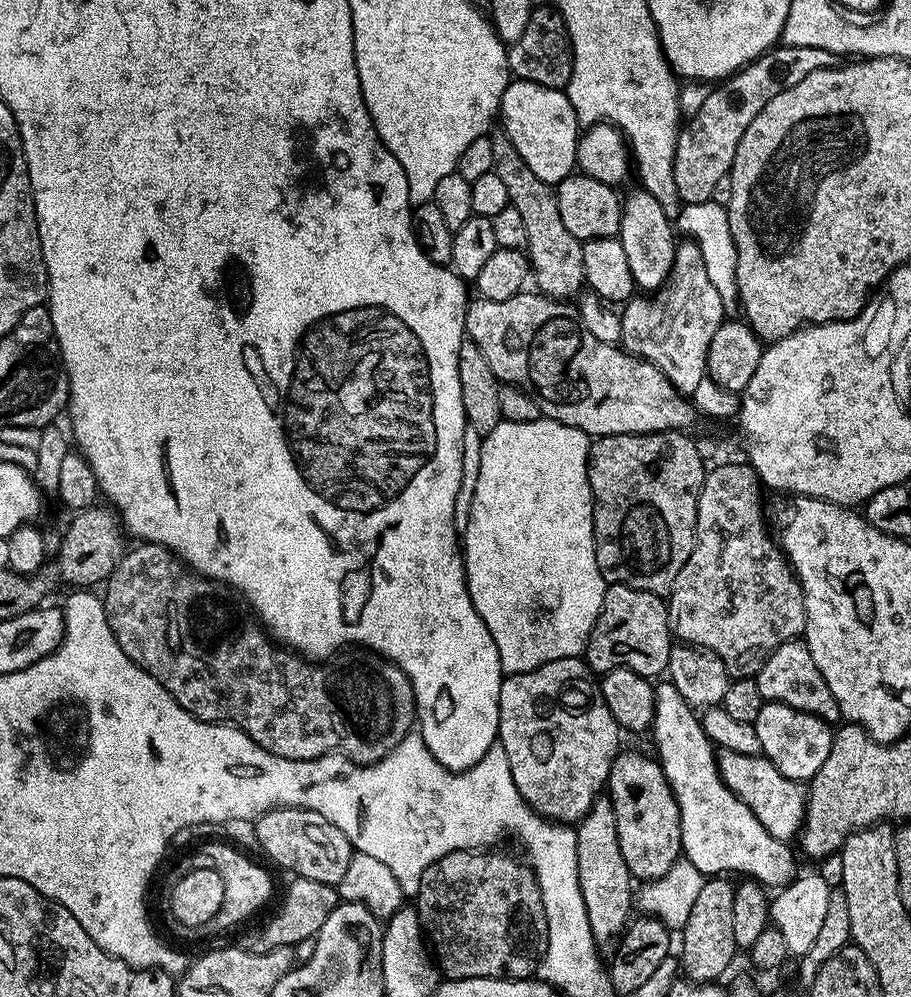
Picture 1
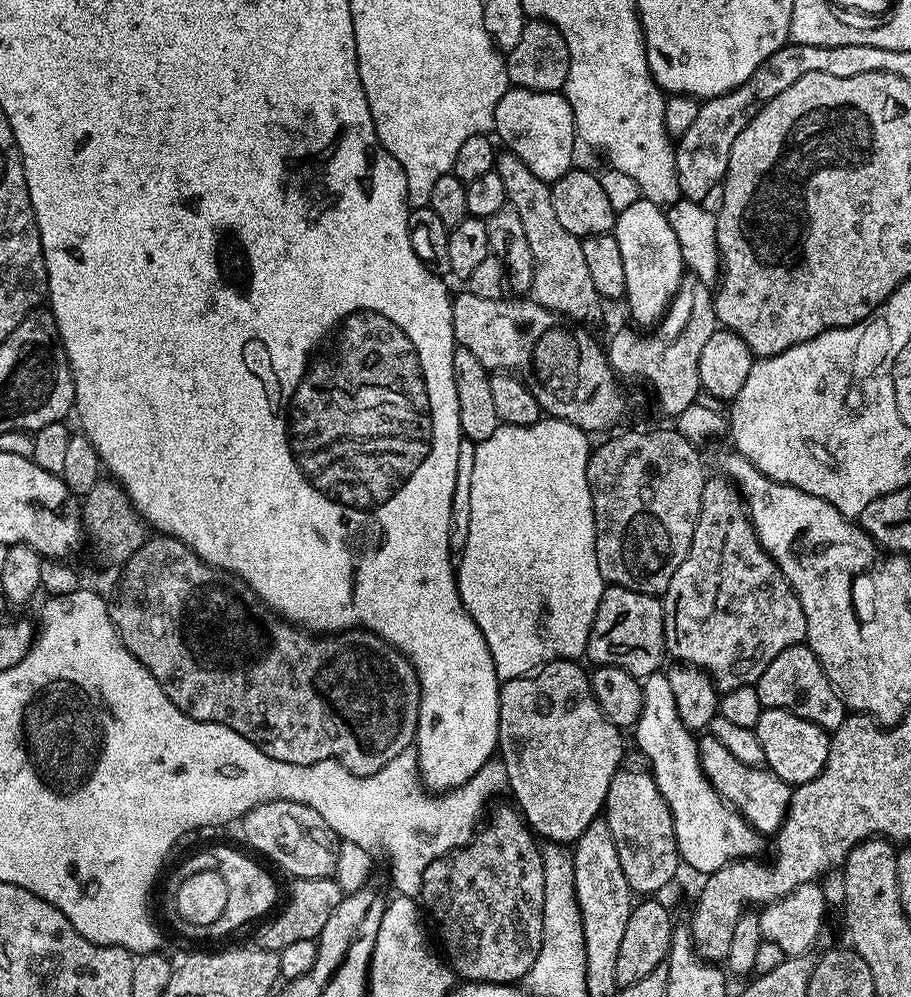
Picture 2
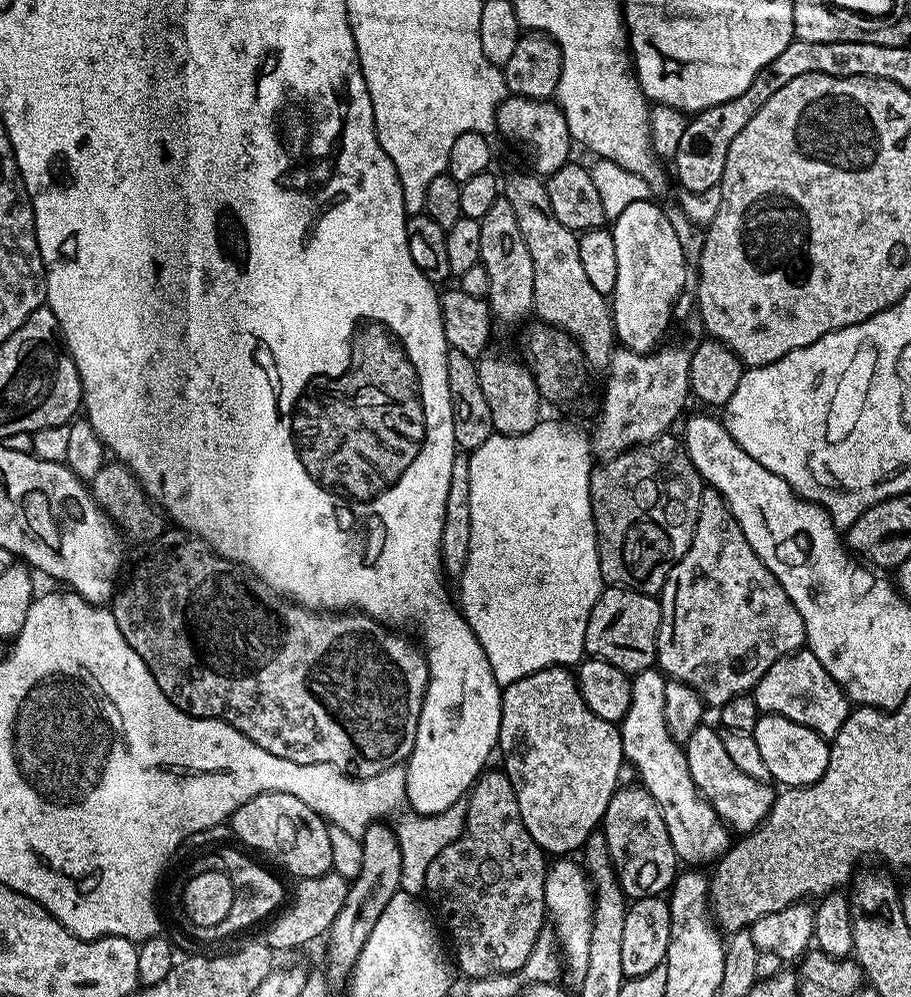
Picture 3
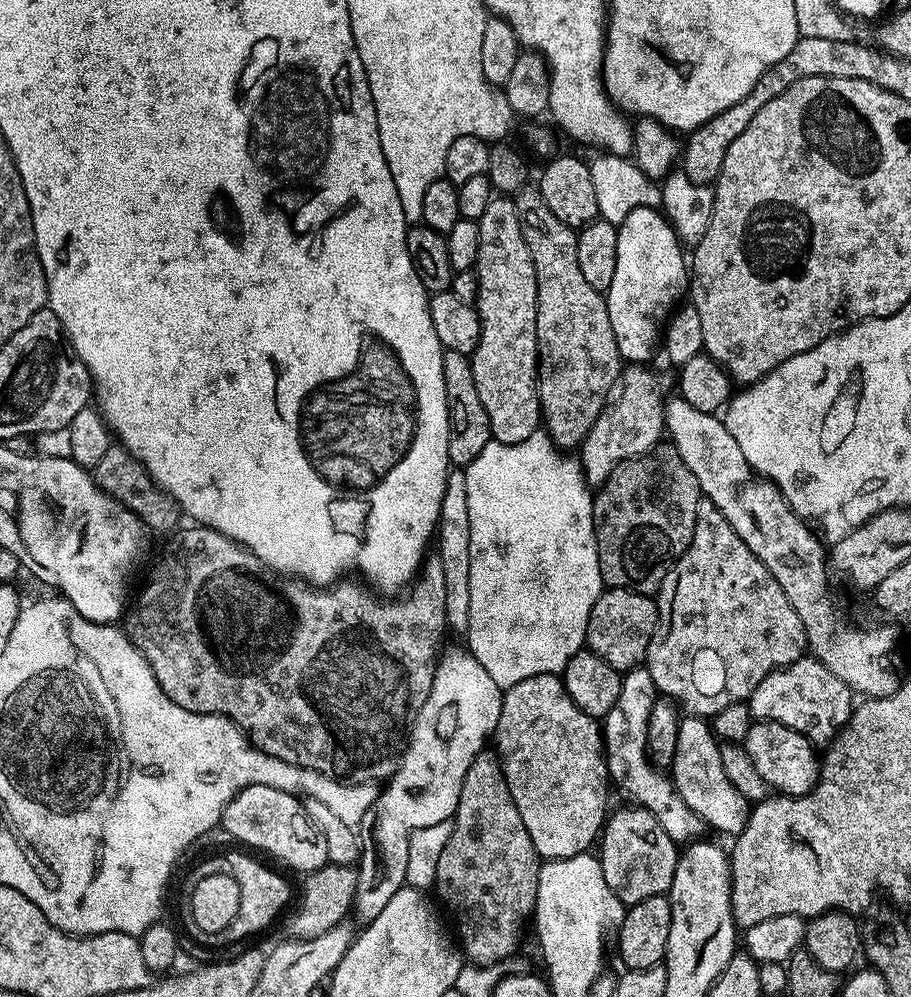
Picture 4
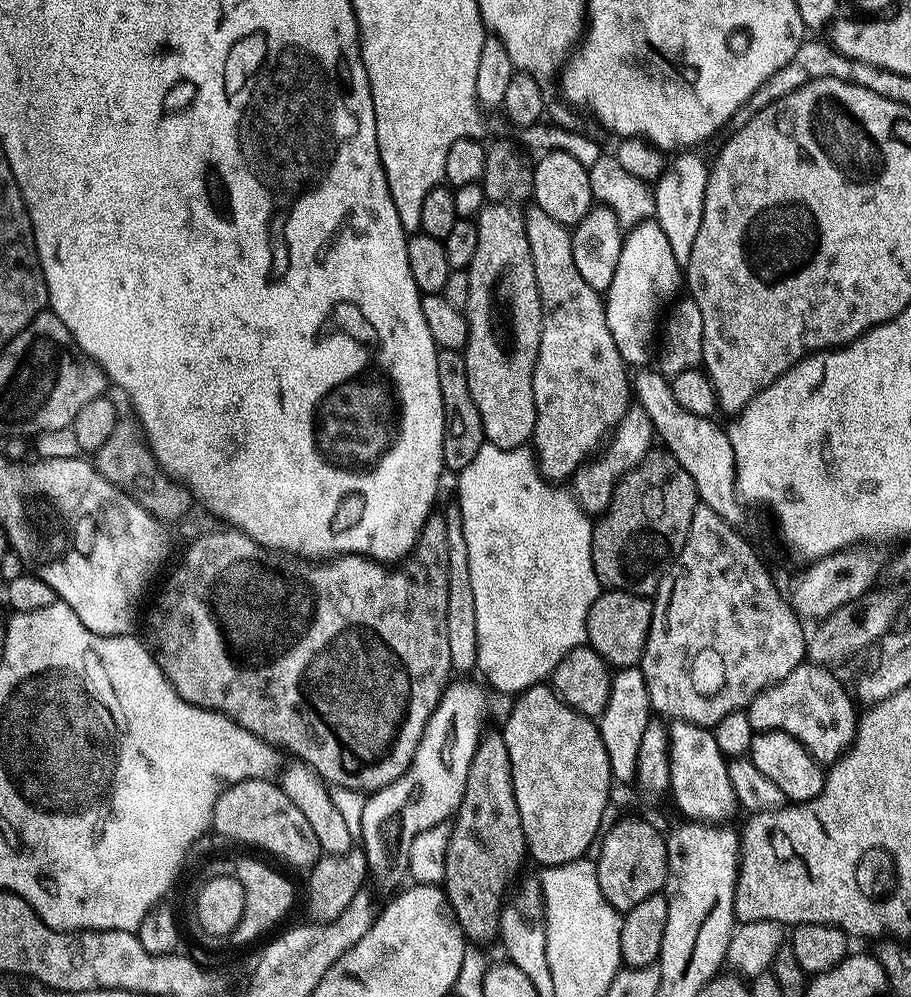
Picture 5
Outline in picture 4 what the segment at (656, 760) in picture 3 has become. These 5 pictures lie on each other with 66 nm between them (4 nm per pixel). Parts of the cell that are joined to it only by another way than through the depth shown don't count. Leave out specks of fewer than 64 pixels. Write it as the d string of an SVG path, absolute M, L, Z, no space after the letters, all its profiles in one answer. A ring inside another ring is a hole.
M646 666L627 669L622 676L622 694L618 696L614 710L602 720L604 742L611 755L616 755L620 759L620 768L624 771L624 784L628 787L629 794L636 799L633 801L639 807L650 810L650 814L654 814L654 818L662 822L662 830L666 830L666 834L670 834L670 838L676 841L677 845L684 846L703 837L706 825L701 816L680 797L673 777L668 774L663 776L659 772L661 769L654 766L650 759L648 723L657 699L658 693L654 686L654 678L650 678L650 670Z

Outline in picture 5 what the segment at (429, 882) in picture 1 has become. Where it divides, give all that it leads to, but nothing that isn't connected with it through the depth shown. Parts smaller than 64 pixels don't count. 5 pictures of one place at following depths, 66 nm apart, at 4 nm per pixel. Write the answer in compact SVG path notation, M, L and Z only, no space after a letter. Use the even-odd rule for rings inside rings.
M488 730L481 735L478 750L474 750L474 758L470 762L470 774L466 774L466 790L454 820L454 835L448 841L446 850L442 885L444 891L448 893L448 901L455 910L459 924L462 925L465 937L469 941L484 942L497 937L500 912L509 889L508 884L527 858L525 832L522 830L518 802L514 798L512 789L510 750L506 750L503 731Z

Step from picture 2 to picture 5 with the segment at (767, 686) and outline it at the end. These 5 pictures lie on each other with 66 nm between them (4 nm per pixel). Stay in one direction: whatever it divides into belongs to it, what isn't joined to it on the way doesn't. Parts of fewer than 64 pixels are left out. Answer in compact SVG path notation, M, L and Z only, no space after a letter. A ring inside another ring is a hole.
M805 662L799 664L794 670L790 670L790 674L786 674L786 678L782 678L777 684L764 688L753 698L746 709L753 733L785 732L790 734L795 740L802 742L802 746L806 746L808 753L822 766L830 766L835 760L840 759L852 747L852 739L856 737L858 711L856 712L857 705L849 689L847 692L840 685L839 678L832 672L835 671L818 664Z

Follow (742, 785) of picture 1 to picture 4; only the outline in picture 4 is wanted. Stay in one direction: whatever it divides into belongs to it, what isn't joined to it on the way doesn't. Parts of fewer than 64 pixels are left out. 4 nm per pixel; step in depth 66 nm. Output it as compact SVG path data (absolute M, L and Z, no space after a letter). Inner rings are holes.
M685 715L680 724L680 733L676 743L676 757L671 762L673 775L678 777L680 797L698 813L709 829L729 832L732 838L740 835L746 826L750 811L750 801L741 792L740 787L726 774L722 762L721 741L717 740L707 719Z

